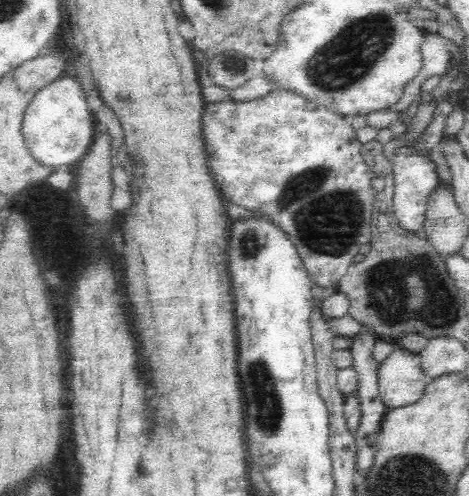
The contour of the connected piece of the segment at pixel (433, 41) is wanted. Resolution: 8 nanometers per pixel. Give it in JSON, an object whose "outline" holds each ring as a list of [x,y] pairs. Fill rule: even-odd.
{"outline":[[[438,32],[434,34],[423,33],[421,49],[424,68],[420,70],[420,75],[406,86],[406,93],[398,102],[383,108],[386,112],[400,112],[407,108],[412,97],[422,91],[424,82],[430,76],[434,76],[434,74],[442,76],[449,68],[451,54],[446,50],[445,41]]]}

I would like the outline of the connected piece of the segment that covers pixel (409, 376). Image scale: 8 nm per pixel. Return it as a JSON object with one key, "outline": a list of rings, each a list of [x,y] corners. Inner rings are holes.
{"outline":[[[395,347],[376,367],[379,397],[388,409],[410,404],[420,398],[426,386],[415,354]]]}

